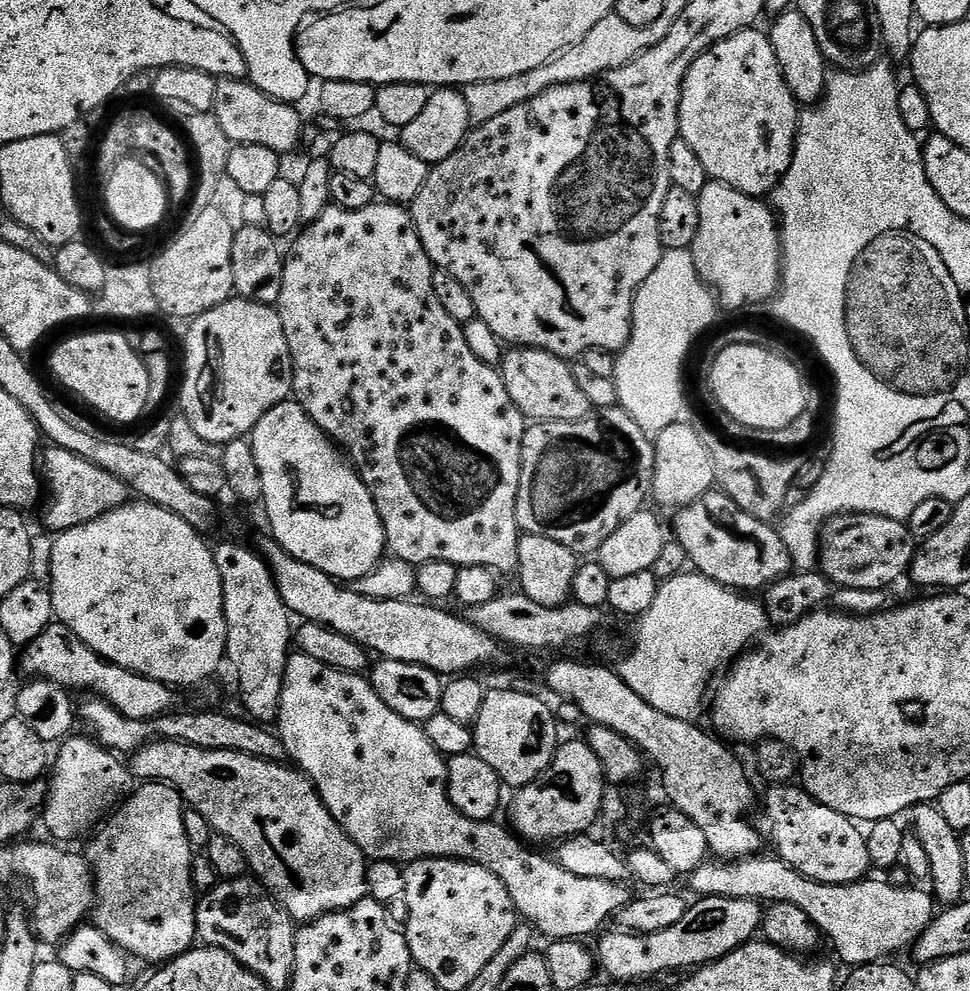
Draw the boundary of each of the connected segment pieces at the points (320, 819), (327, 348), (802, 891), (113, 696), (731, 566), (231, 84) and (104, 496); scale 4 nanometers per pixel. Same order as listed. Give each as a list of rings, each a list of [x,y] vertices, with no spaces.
[[[153,740],[147,748],[141,748],[139,752],[135,753],[131,760],[131,775],[137,781],[169,784],[174,791],[180,794],[180,799],[184,801],[191,811],[202,814],[202,818],[206,818],[206,822],[210,822],[215,835],[230,838],[230,842],[234,842],[234,846],[238,846],[238,850],[242,850],[242,854],[247,858],[251,875],[271,892],[272,899],[292,917],[293,921],[307,922],[317,920],[325,912],[341,912],[368,896],[369,861],[366,859],[364,851],[344,833],[340,823],[330,814],[330,810],[326,810],[326,806],[320,800],[320,796],[316,793],[315,788],[312,787],[311,780],[295,767],[283,768],[285,766],[283,763],[274,760],[263,760],[260,756],[247,756],[241,752],[202,750],[198,746],[190,746],[177,740]]]
[[[377,202],[366,210],[342,210],[329,206],[313,224],[307,225],[291,241],[284,262],[282,294],[278,294],[275,309],[282,318],[282,330],[286,334],[286,346],[292,359],[292,396],[314,418],[314,422],[346,453],[359,472],[362,482],[378,506],[382,518],[386,548],[408,566],[426,562],[450,562],[457,568],[482,566],[497,574],[515,573],[520,566],[518,546],[522,535],[516,521],[516,499],[522,474],[522,438],[526,417],[514,406],[506,382],[500,377],[499,367],[487,364],[474,355],[466,343],[466,334],[434,295],[434,265],[418,238],[418,230],[407,207]]]
[[[757,854],[746,856],[743,860],[725,862],[719,858],[709,859],[698,870],[694,870],[687,877],[686,883],[697,893],[697,897],[717,896],[718,898],[746,898],[747,900],[759,900],[768,904],[789,904],[798,906],[810,922],[819,930],[821,937],[832,943],[836,956],[847,966],[859,966],[861,964],[875,964],[887,961],[895,952],[904,952],[915,945],[916,940],[930,926],[932,917],[937,915],[938,904],[923,887],[895,888],[884,880],[872,880],[865,878],[853,884],[823,884],[814,882],[802,874],[798,874],[786,862],[782,862],[775,855]]]
[[[53,622],[23,649],[18,666],[27,677],[46,679],[74,692],[90,690],[89,693],[93,695],[103,696],[104,700],[132,721],[155,719],[169,713],[174,706],[175,691],[169,685],[134,674],[101,659],[72,630],[59,622]]]
[[[719,490],[707,492],[694,503],[679,509],[675,516],[676,532],[674,532],[674,539],[686,549],[689,565],[701,576],[710,578],[722,586],[739,590],[744,594],[756,594],[793,571],[792,559],[782,542],[779,531],[769,521],[759,520],[746,514],[746,510],[739,508],[725,492]]]
[[[220,78],[216,81],[216,97],[212,112],[218,118],[218,126],[222,126],[226,138],[230,138],[233,145],[266,146],[266,150],[274,150],[281,154],[294,151],[299,144],[302,144],[302,123],[300,124],[300,116],[295,110],[297,109],[291,103],[281,103],[279,100],[267,96],[247,79]]]
[[[49,447],[43,453],[42,480],[46,485],[46,492],[48,488],[48,501],[44,504],[44,524],[49,528],[45,529],[52,534],[65,532],[74,526],[82,526],[110,510],[121,508],[130,500],[128,488],[118,478],[114,478],[114,474],[94,466],[94,462],[86,462],[86,458],[78,458],[78,454],[70,454],[70,450]]]

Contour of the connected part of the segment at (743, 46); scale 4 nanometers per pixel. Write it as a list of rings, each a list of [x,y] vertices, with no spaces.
[[[747,28],[710,46],[690,66],[682,86],[680,99],[680,134],[698,154],[698,162],[706,174],[718,184],[725,184],[747,196],[764,198],[780,184],[796,149],[798,105],[782,78],[774,46],[767,35],[756,28]]]

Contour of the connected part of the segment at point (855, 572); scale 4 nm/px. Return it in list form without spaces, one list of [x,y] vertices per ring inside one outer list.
[[[865,512],[845,514],[825,523],[818,545],[818,568],[837,589],[853,588],[856,592],[876,592],[879,588],[890,587],[903,576],[905,579],[906,573],[911,569],[912,560],[916,557],[917,547],[918,541],[910,534],[908,525],[903,520]]]

